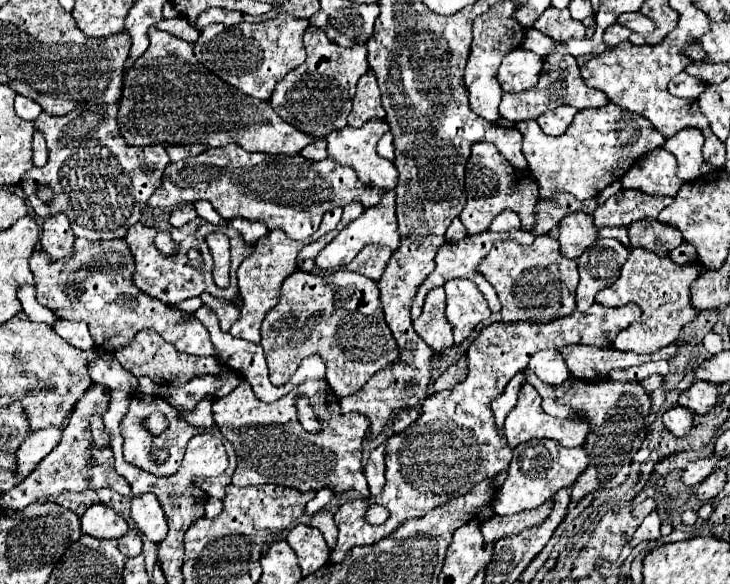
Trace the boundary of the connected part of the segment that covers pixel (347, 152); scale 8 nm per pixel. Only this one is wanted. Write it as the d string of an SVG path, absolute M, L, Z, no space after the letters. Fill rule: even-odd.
M370 119L362 127L350 127L350 125L346 125L340 131L332 131L332 135L326 137L326 141L328 141L328 157L334 163L352 167L356 171L358 179L364 185L376 187L376 189L384 189L384 191L392 191L396 187L396 183L398 183L398 171L396 171L396 167L394 167L392 161L380 157L378 151L376 151L378 139L386 131L390 131L390 125L386 123L386 119Z

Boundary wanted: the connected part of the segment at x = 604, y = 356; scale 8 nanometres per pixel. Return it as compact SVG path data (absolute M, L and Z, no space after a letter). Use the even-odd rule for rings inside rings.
M568 345L564 349L564 361L574 377L586 379L586 381L600 381L606 379L610 369L618 367L632 367L642 365L646 361L658 361L658 359L670 359L676 355L676 345L668 345L652 355L638 355L638 353L622 353L614 347L586 347L586 345Z

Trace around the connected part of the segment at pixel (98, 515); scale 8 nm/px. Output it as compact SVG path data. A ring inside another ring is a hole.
M102 503L88 507L86 513L80 517L80 521L82 533L92 535L96 539L120 539L130 529L120 513Z

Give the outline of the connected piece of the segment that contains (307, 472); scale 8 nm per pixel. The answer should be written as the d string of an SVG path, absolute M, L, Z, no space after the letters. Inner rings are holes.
M322 379L316 383L316 387L302 387L298 391L288 393L276 403L264 403L260 401L250 383L242 381L228 397L220 397L212 405L214 411L214 421L220 427L222 435L234 445L234 451L238 455L238 467L232 477L232 485L236 487L248 487L248 485L262 485L262 483L274 483L274 485L284 485L284 487L294 487L298 491L318 491L324 487L330 487L334 491L346 491L346 489L360 489L364 499L370 499L370 489L366 483L366 477L362 473L362 439L368 429L368 419L360 413L340 413L340 403L330 385ZM296 397L306 397L310 401L310 407L314 409L318 421L322 423L322 429L318 433L308 433L300 421L298 421L298 411L296 411Z

